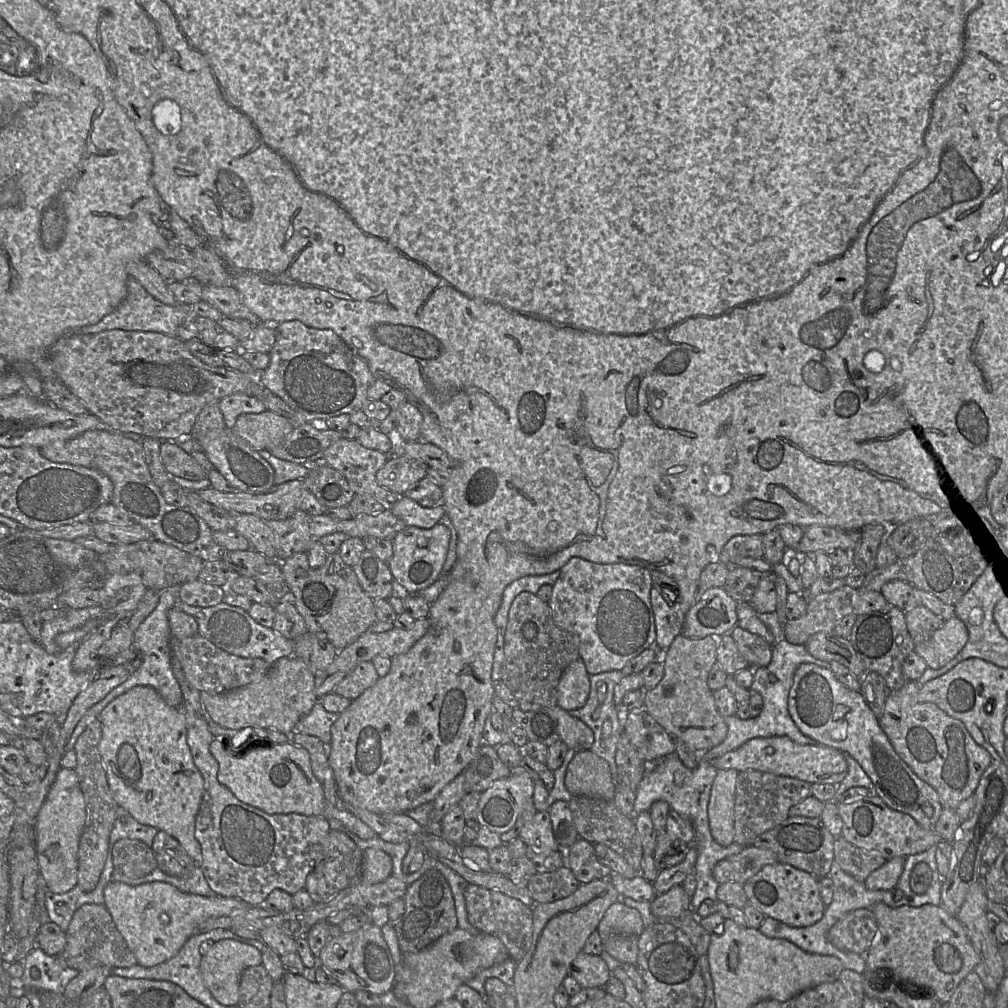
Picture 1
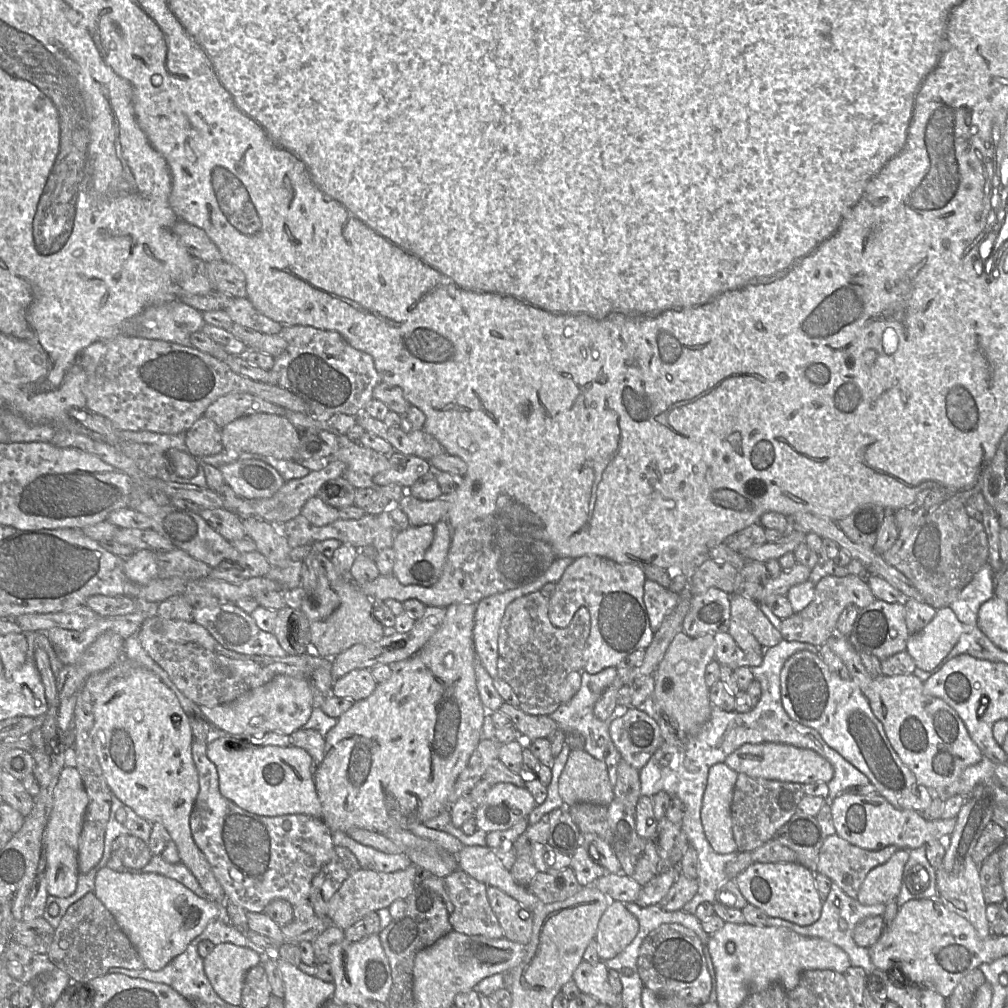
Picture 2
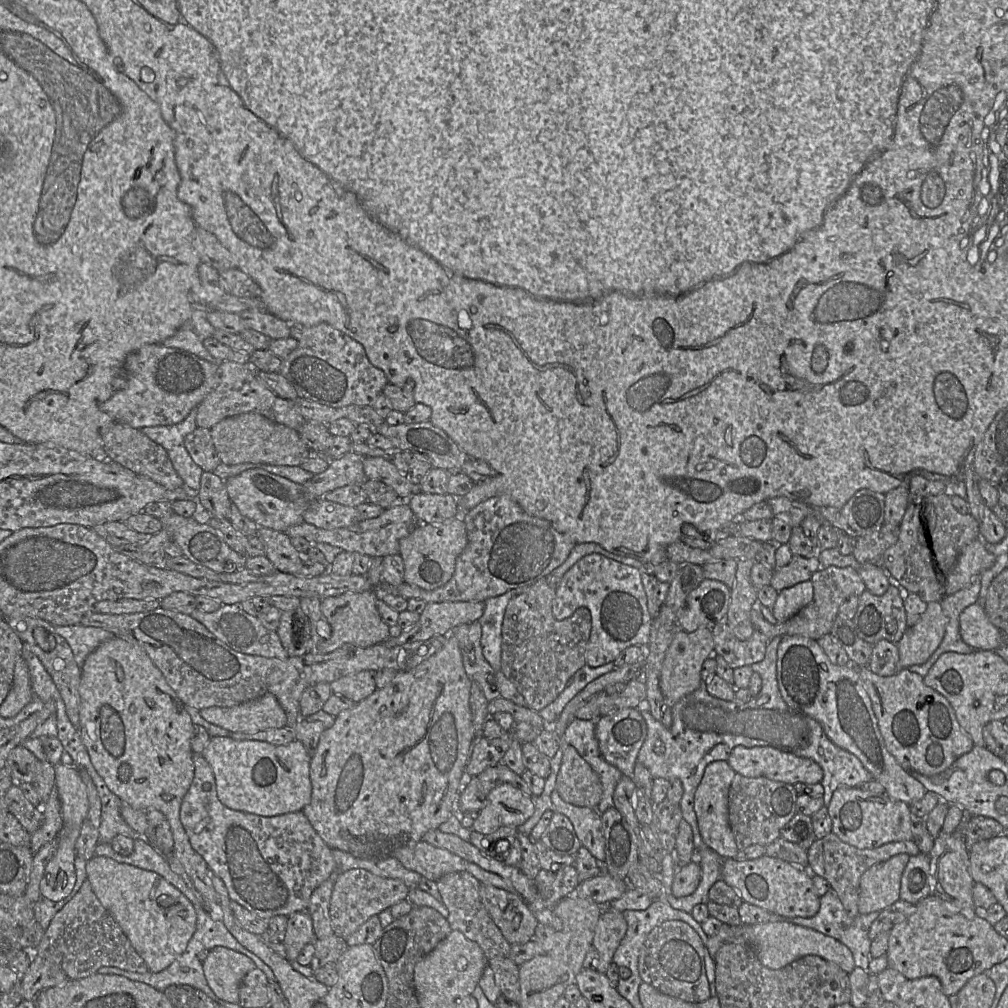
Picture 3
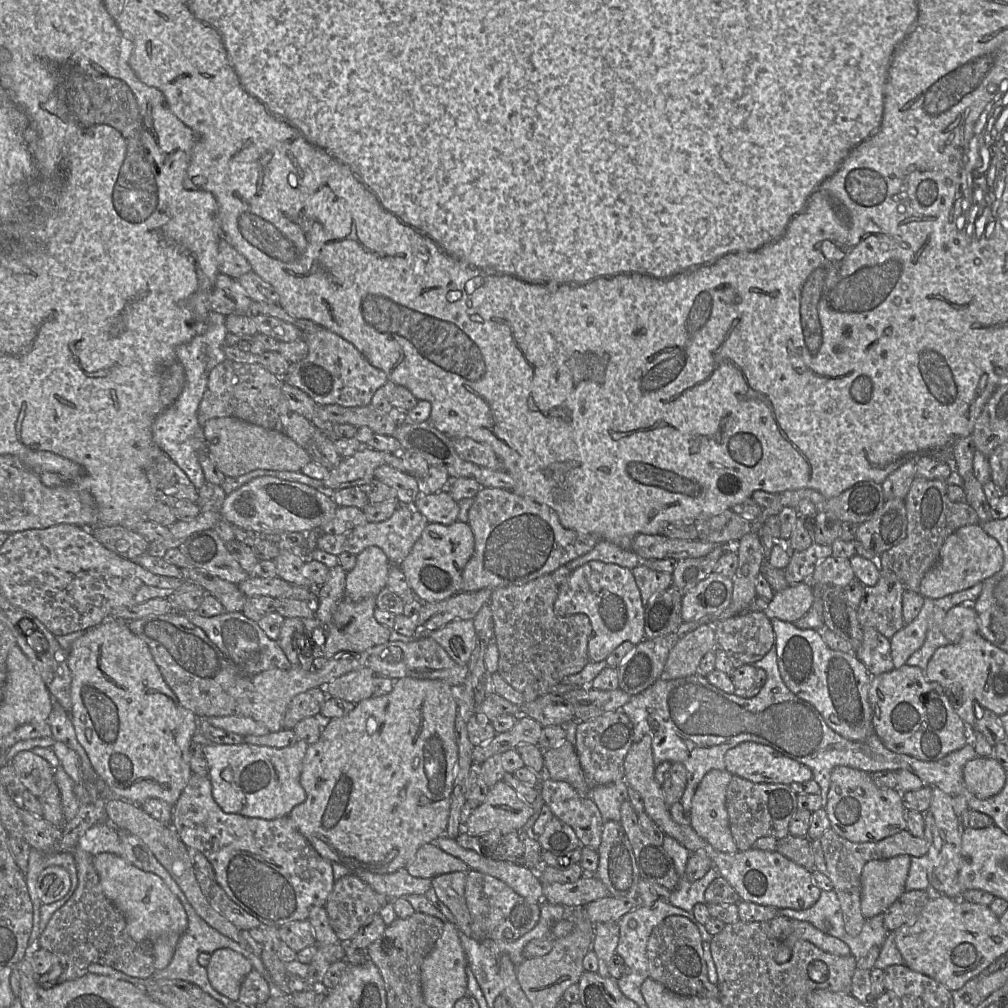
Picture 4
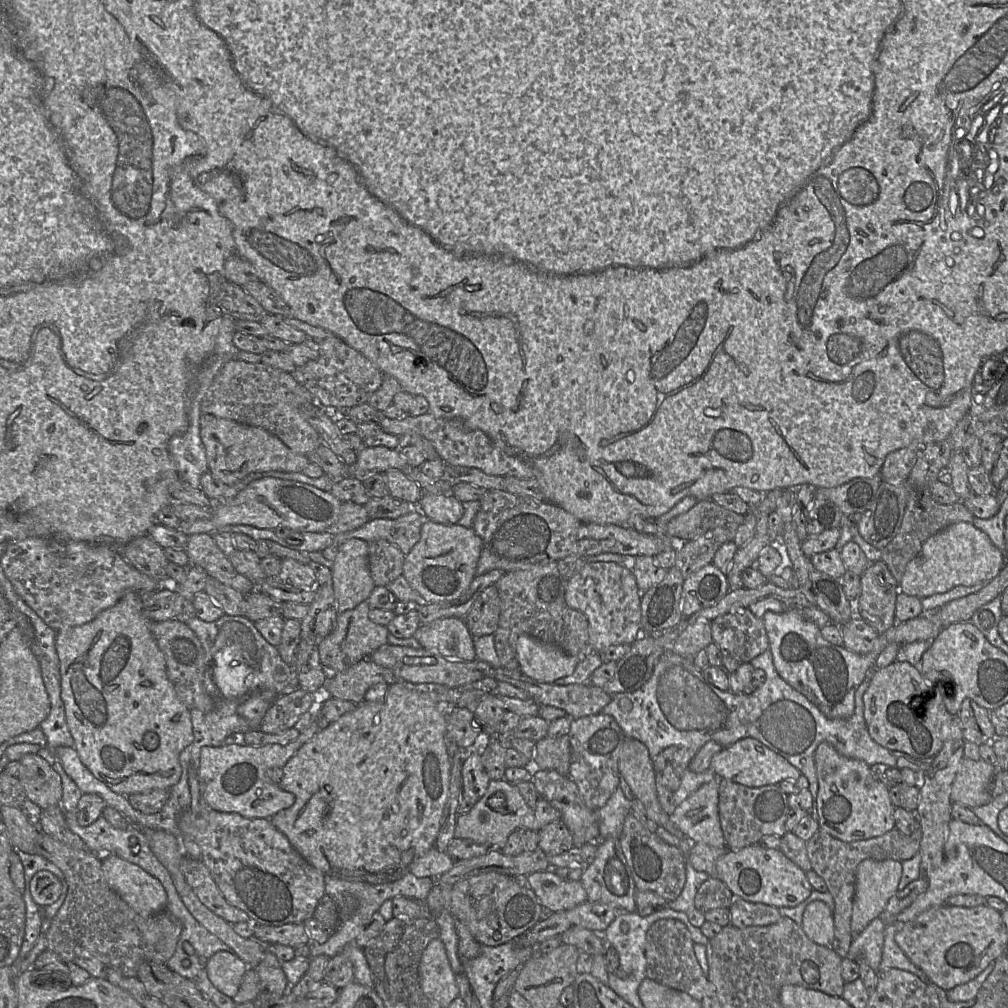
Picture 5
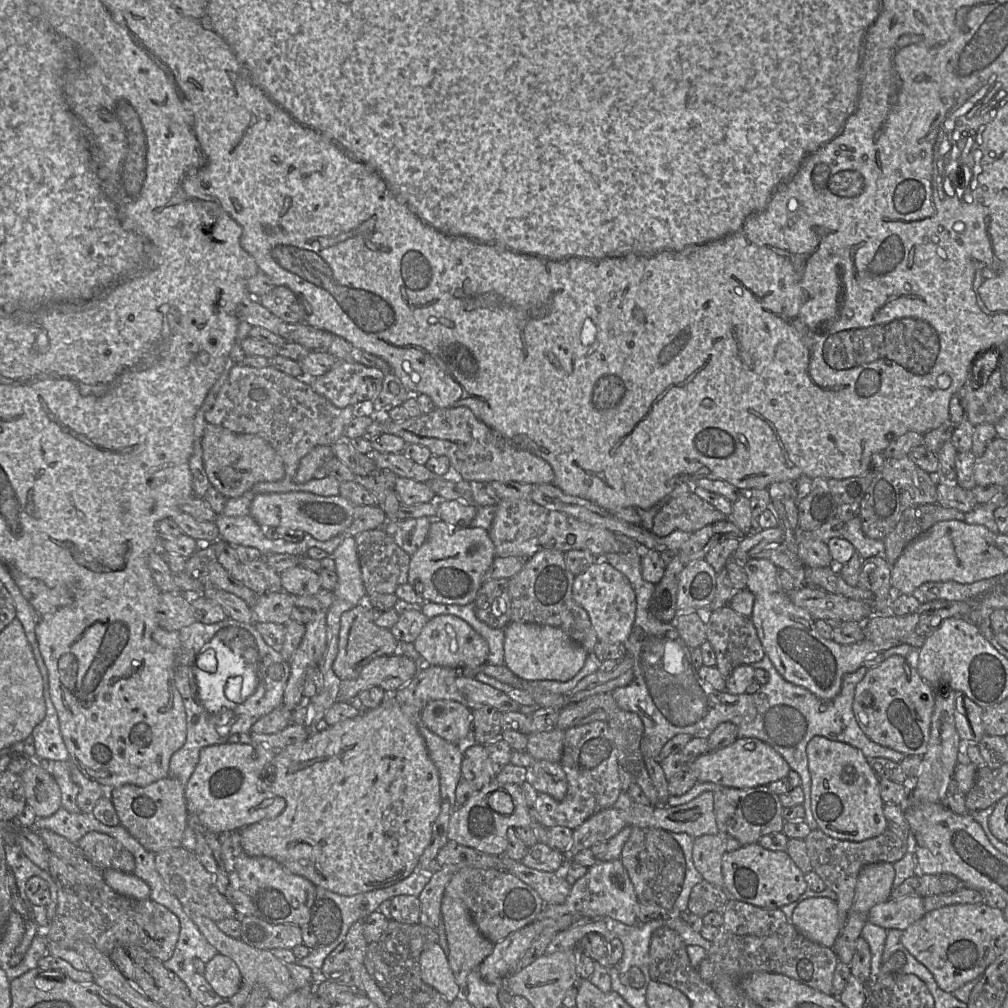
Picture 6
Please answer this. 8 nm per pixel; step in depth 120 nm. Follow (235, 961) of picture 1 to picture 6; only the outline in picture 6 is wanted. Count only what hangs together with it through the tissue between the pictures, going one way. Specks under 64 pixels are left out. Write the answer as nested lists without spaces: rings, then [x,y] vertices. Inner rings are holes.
[[[219,953],[205,964],[203,975],[213,990],[225,1000],[236,994],[242,984],[236,963]]]

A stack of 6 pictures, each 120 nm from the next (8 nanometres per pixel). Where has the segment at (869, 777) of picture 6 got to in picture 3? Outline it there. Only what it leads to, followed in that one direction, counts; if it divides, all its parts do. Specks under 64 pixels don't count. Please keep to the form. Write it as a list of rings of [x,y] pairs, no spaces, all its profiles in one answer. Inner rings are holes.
[[[840,786],[832,795],[827,806],[828,814],[832,821],[832,832],[843,842],[859,849],[872,849],[889,842],[912,840],[913,819],[909,805],[905,802],[894,800],[886,793],[877,794],[861,787]]]

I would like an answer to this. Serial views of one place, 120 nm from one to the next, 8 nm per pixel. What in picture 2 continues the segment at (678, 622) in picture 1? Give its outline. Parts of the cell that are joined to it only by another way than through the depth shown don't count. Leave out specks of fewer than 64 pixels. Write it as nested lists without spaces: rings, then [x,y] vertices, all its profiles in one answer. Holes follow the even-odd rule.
[[[646,579],[644,583],[644,603],[648,612],[650,626],[656,632],[664,618],[672,612],[678,603],[679,595],[657,582]]]

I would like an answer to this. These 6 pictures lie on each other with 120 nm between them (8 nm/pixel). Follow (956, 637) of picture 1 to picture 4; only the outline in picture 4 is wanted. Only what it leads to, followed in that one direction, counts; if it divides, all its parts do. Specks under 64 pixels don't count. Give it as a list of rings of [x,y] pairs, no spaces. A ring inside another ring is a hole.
[[[925,598],[918,616],[889,639],[895,669],[905,665],[908,658],[923,645],[934,610],[934,601]]]

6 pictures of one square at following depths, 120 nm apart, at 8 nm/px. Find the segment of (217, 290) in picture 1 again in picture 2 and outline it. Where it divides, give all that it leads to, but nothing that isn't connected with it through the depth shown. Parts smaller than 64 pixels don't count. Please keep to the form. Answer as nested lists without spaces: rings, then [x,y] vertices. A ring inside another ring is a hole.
[[[235,297],[224,309],[234,323],[262,334],[279,334],[283,325],[260,313],[247,297]]]

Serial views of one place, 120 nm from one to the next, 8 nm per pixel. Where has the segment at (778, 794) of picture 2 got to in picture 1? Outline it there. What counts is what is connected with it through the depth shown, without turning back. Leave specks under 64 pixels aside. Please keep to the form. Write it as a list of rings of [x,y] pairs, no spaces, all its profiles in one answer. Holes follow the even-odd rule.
[[[758,770],[740,771],[735,791],[734,842],[748,847],[764,832],[774,828],[789,817],[792,806],[811,794],[811,783]]]

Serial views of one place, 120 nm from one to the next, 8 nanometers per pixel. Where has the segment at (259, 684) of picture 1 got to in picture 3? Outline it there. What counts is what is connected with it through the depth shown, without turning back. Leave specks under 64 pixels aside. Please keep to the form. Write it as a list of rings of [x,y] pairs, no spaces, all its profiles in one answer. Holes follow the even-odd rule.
[[[270,693],[232,707],[204,708],[200,713],[208,722],[230,732],[255,734],[267,729],[285,728],[287,725],[285,711]]]

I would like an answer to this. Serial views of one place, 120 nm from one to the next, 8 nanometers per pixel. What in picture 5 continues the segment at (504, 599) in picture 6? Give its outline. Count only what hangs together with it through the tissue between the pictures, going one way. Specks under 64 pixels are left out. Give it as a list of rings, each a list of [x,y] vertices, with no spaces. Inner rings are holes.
[[[496,585],[481,592],[464,618],[473,638],[494,634],[501,613],[501,600]]]

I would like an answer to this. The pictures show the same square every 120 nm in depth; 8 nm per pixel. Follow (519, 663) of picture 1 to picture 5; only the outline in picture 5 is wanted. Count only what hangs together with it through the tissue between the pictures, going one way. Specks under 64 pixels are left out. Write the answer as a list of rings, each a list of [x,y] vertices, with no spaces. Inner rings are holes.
[[[557,561],[535,564],[529,569],[505,573],[496,582],[496,587],[501,600],[501,613],[498,627],[494,633],[495,650],[501,666],[509,670],[520,670],[516,653],[517,639],[521,635],[531,636],[543,643],[555,646],[566,654],[582,662],[587,656],[595,653],[590,641],[589,623],[586,616],[570,608],[565,600],[567,579],[559,572]]]

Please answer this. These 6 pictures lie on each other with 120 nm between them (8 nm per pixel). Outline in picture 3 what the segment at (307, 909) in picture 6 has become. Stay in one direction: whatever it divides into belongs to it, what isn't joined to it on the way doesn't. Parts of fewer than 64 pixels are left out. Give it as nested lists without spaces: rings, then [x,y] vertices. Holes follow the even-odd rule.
[[[193,753],[193,760],[195,775],[182,801],[180,820],[191,846],[203,857],[212,872],[223,880],[230,899],[264,920],[278,915],[288,917],[307,910],[314,890],[337,870],[332,849],[317,834],[302,811],[265,817],[226,807],[217,796],[211,765],[202,753]]]

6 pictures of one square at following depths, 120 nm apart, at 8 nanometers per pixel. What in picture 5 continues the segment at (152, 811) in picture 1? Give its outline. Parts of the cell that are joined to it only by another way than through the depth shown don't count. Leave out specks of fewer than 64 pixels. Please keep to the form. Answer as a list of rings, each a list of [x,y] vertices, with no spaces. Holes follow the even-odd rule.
[[[130,591],[114,606],[102,611],[92,621],[57,631],[55,640],[61,676],[61,698],[65,706],[67,724],[74,739],[74,747],[83,764],[97,779],[105,783],[114,792],[126,797],[130,794],[149,792],[156,789],[170,791],[182,775],[182,767],[179,761],[180,754],[194,739],[190,711],[178,697],[174,685],[168,678],[165,655],[151,632],[151,621],[142,613],[142,598],[143,594]]]

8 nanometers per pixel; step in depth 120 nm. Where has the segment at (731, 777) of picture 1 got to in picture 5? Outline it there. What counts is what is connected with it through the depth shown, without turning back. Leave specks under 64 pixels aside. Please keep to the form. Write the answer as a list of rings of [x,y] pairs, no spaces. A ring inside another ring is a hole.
[[[720,779],[700,786],[669,815],[671,821],[692,843],[726,848],[719,818]]]

